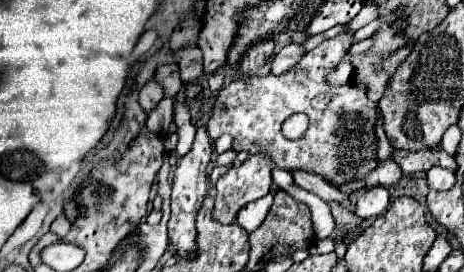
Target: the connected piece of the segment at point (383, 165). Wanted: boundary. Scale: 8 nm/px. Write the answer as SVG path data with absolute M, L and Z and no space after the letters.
M383 160L367 174L367 182L369 186L391 186L393 182L399 180L399 176L401 168L391 160Z

